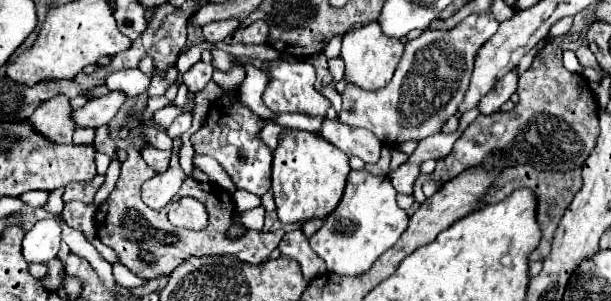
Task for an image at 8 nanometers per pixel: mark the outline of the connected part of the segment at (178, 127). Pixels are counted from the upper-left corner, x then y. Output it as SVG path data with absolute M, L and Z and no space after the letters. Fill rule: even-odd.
M186 111L186 113L180 113L176 119L174 119L174 123L172 123L172 127L168 129L168 135L174 139L174 137L178 137L178 135L182 135L182 133L186 133L190 127L192 127L192 113L190 111Z

